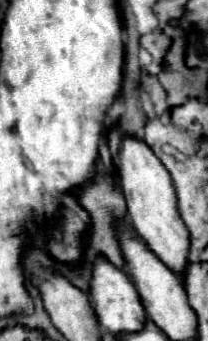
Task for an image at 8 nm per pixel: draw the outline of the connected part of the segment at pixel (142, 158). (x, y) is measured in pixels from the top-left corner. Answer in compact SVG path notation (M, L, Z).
M125 135L121 139L119 149L119 183L127 201L127 213L137 235L149 245L149 249L177 275L181 275L187 267L189 253L189 231L179 217L177 211L177 195L173 189L173 181L163 163L155 157L149 145L133 135Z

